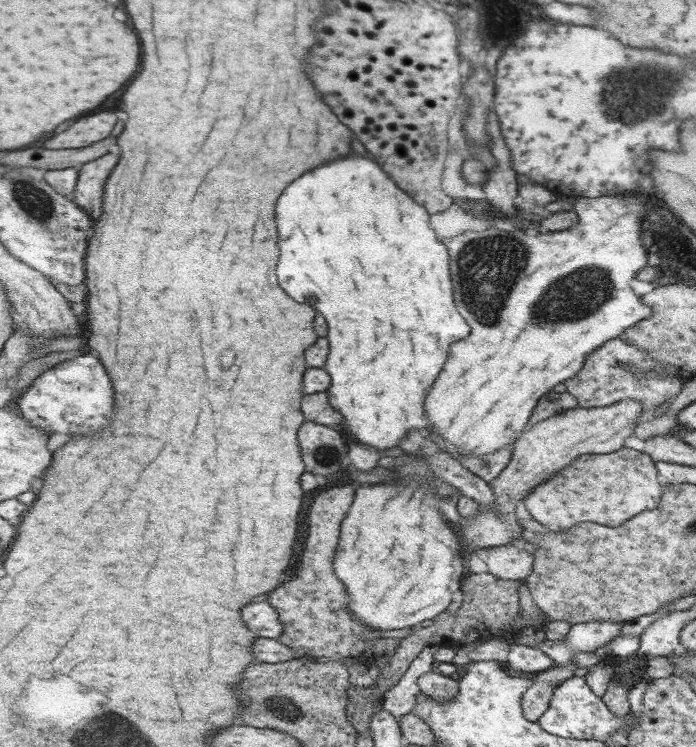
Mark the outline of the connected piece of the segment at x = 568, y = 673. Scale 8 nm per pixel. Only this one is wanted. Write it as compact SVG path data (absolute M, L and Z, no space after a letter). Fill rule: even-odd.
M570 660L565 666L552 665L547 670L533 674L534 682L527 687L521 700L522 714L531 722L536 723L543 712L547 711L553 689L561 681L573 677L575 669L575 665Z

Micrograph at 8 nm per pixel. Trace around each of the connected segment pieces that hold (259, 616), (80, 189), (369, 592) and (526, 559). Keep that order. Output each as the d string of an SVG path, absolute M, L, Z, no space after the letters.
M269 602L250 604L247 610L242 610L242 618L257 638L279 639L285 632L277 609Z
M107 154L95 162L85 163L80 169L78 185L72 198L94 220L103 216L105 184L115 166L119 164L119 158L119 154Z
M403 452L397 460L399 463L394 468L394 472L399 474L401 478L399 482L367 484L354 490L354 502L350 505L345 520L342 521L343 538L339 538L339 554L335 554L335 574L339 574L339 580L347 586L347 594L349 594L351 602L355 602L355 604L351 604L351 614L355 614L355 620L359 620L372 630L387 631L393 630L393 628L415 628L415 624L419 624L423 620L432 620L439 612L443 612L447 608L453 592L459 590L461 576L463 576L463 556L461 556L461 548L459 548L460 538L456 532L451 530L451 526L447 526L445 517L441 516L439 506L437 506L441 497L433 493L431 489L433 479L436 476L429 470L426 460L413 453Z
M507 544L473 553L485 564L487 573L497 579L524 581L531 575L534 556L521 546Z

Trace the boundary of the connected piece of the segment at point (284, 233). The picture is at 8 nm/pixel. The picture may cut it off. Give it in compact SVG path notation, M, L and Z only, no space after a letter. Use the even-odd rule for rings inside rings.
M349 156L349 158L335 158L335 162L325 162L323 166L319 166L319 168L315 168L315 170L309 170L303 178L299 178L297 182L293 182L289 188L287 188L287 194L283 194L283 198L279 198L279 246L281 246L281 262L279 262L279 282L283 282L283 288L287 290L287 294L291 294L291 298L295 298L297 302L303 302L303 304L311 304L311 306L315 306L321 314L323 314L323 318L325 318L325 322L329 324L327 326L327 340L329 340L329 356L327 356L327 362L325 362L325 366L323 366L323 370L327 373L331 380L328 389L325 392L328 394L329 404L337 411L341 413L342 423L339 424L339 428L343 428L344 433L348 434L348 438L353 439L353 441L357 441L359 444L367 445L373 448L376 448L379 453L384 454L385 450L395 448L399 446L399 440L403 440L405 436L407 436L407 432L411 432L411 430L419 430L422 434L426 434L430 429L430 421L427 418L423 418L423 398L425 398L425 390L429 390L431 388L431 384L433 384L433 380L437 378L437 374L439 374L439 370L441 370L441 366L443 366L443 362L447 360L447 350L449 350L449 344L453 344L453 342L457 342L457 340L461 340L461 338L465 338L467 334L469 334L469 326L465 324L465 320L455 312L455 306L453 306L453 292L451 292L451 276L449 276L449 254L447 254L447 248L443 245L442 242L437 240L437 236L433 234L433 230L429 228L429 214L427 214L427 210L423 208L423 206L417 206L403 190L399 190L397 186L395 186L395 182L381 170L381 166L375 162L373 157L369 158L369 156Z

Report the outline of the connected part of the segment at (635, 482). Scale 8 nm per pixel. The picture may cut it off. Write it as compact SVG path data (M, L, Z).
M623 446L609 454L582 454L570 466L549 480L538 484L537 488L526 494L522 510L549 531L567 530L579 522L597 522L615 528L643 510L653 510L662 498L663 486L658 481L654 460L650 455Z

